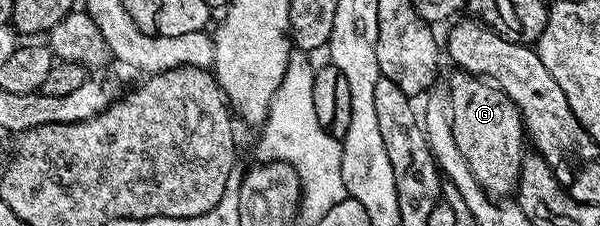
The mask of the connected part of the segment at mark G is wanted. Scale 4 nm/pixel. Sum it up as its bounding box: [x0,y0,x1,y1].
[447,70,527,198]

